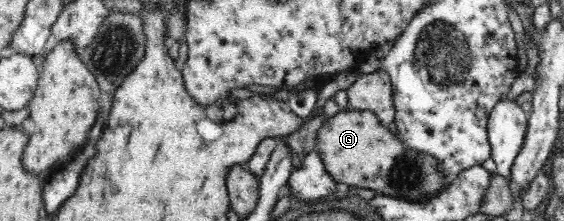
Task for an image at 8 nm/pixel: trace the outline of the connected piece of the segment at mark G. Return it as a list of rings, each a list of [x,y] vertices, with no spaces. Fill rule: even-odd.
[[[340,111],[317,129],[315,151],[326,173],[345,187],[373,189],[386,196],[421,200],[434,196],[449,183],[435,169],[435,159],[404,147],[392,127],[384,126],[371,111]]]

